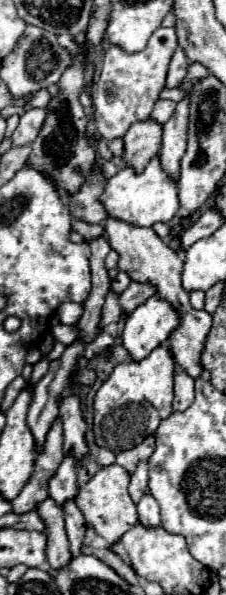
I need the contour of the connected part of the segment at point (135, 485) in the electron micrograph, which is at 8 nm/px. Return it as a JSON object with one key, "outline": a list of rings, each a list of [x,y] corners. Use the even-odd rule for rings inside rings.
{"outline":[[[140,462],[138,468],[136,468],[136,472],[130,478],[130,486],[128,486],[130,498],[134,502],[138,502],[146,494],[146,488],[148,488],[148,464]]]}

